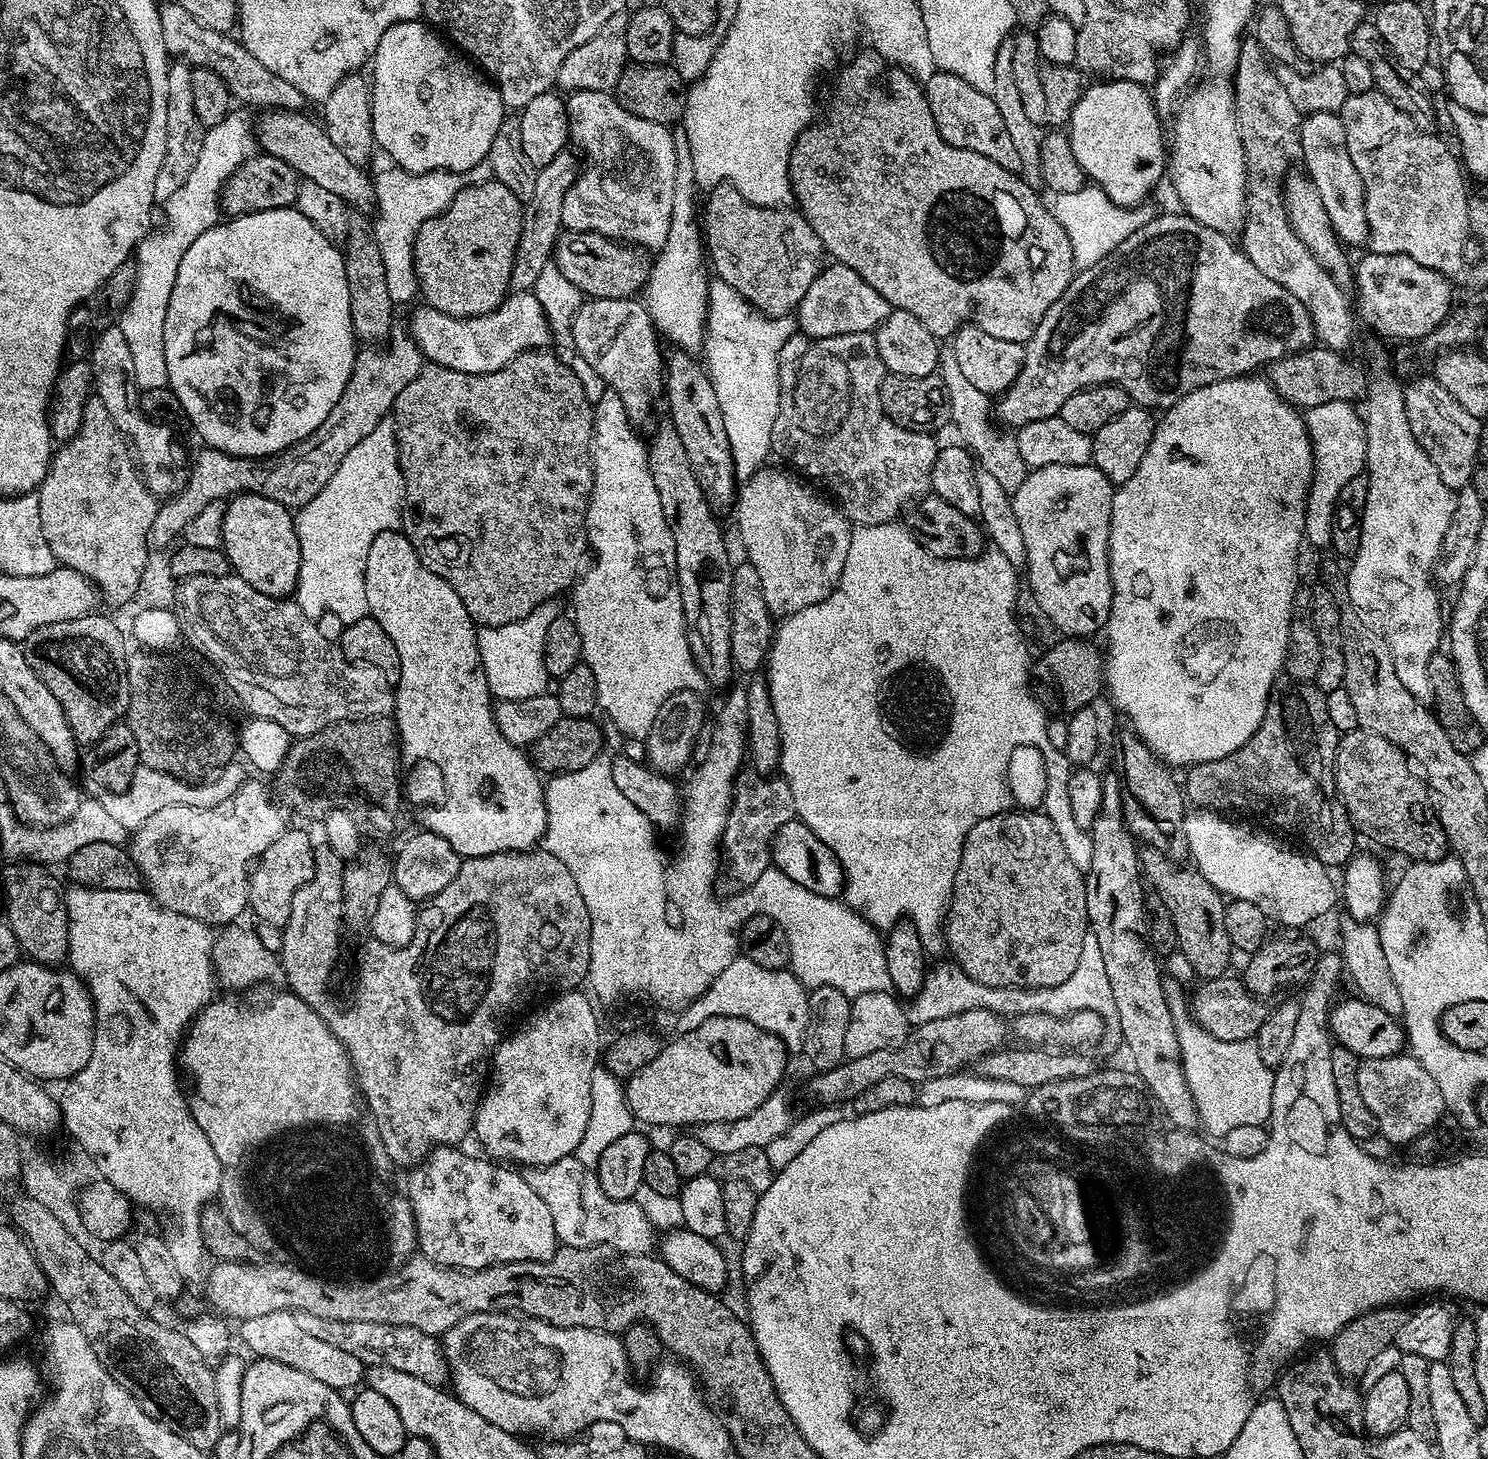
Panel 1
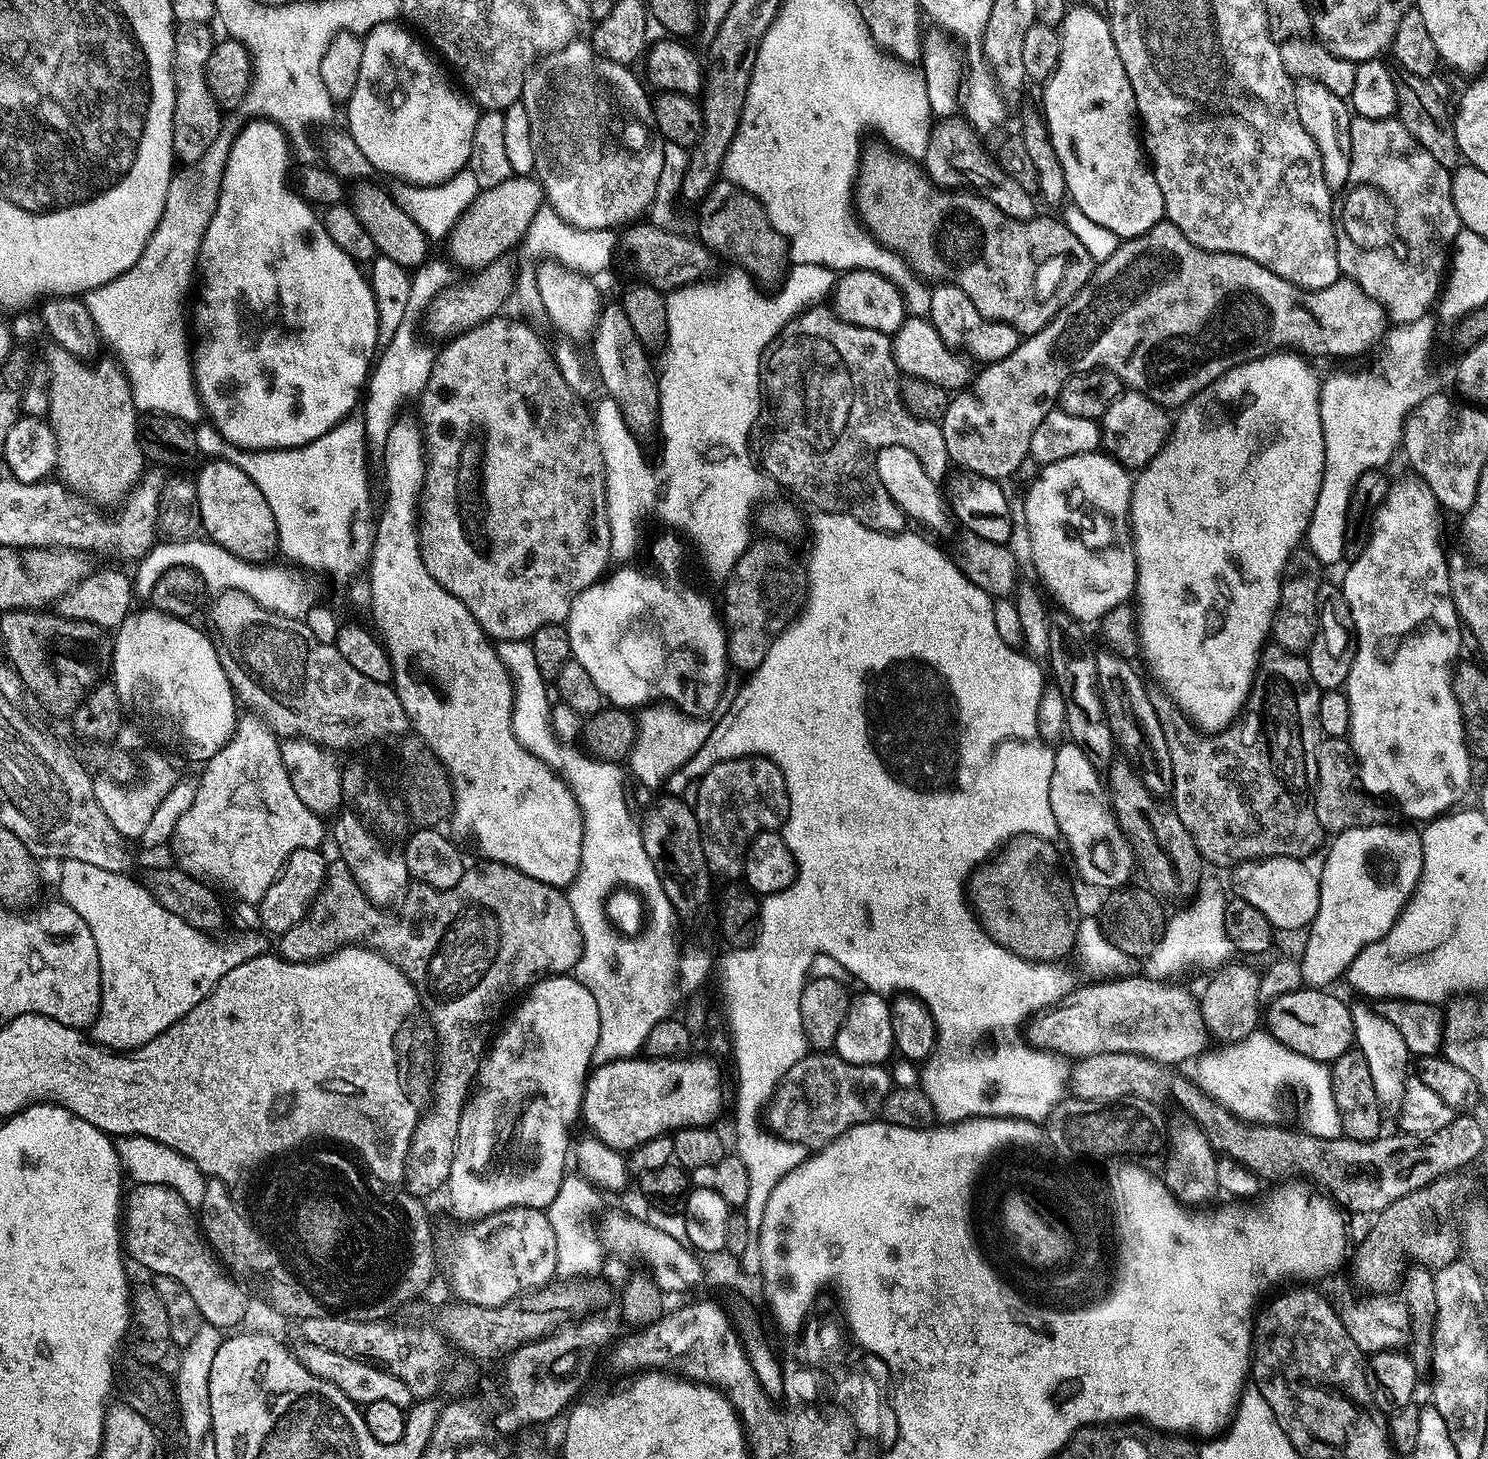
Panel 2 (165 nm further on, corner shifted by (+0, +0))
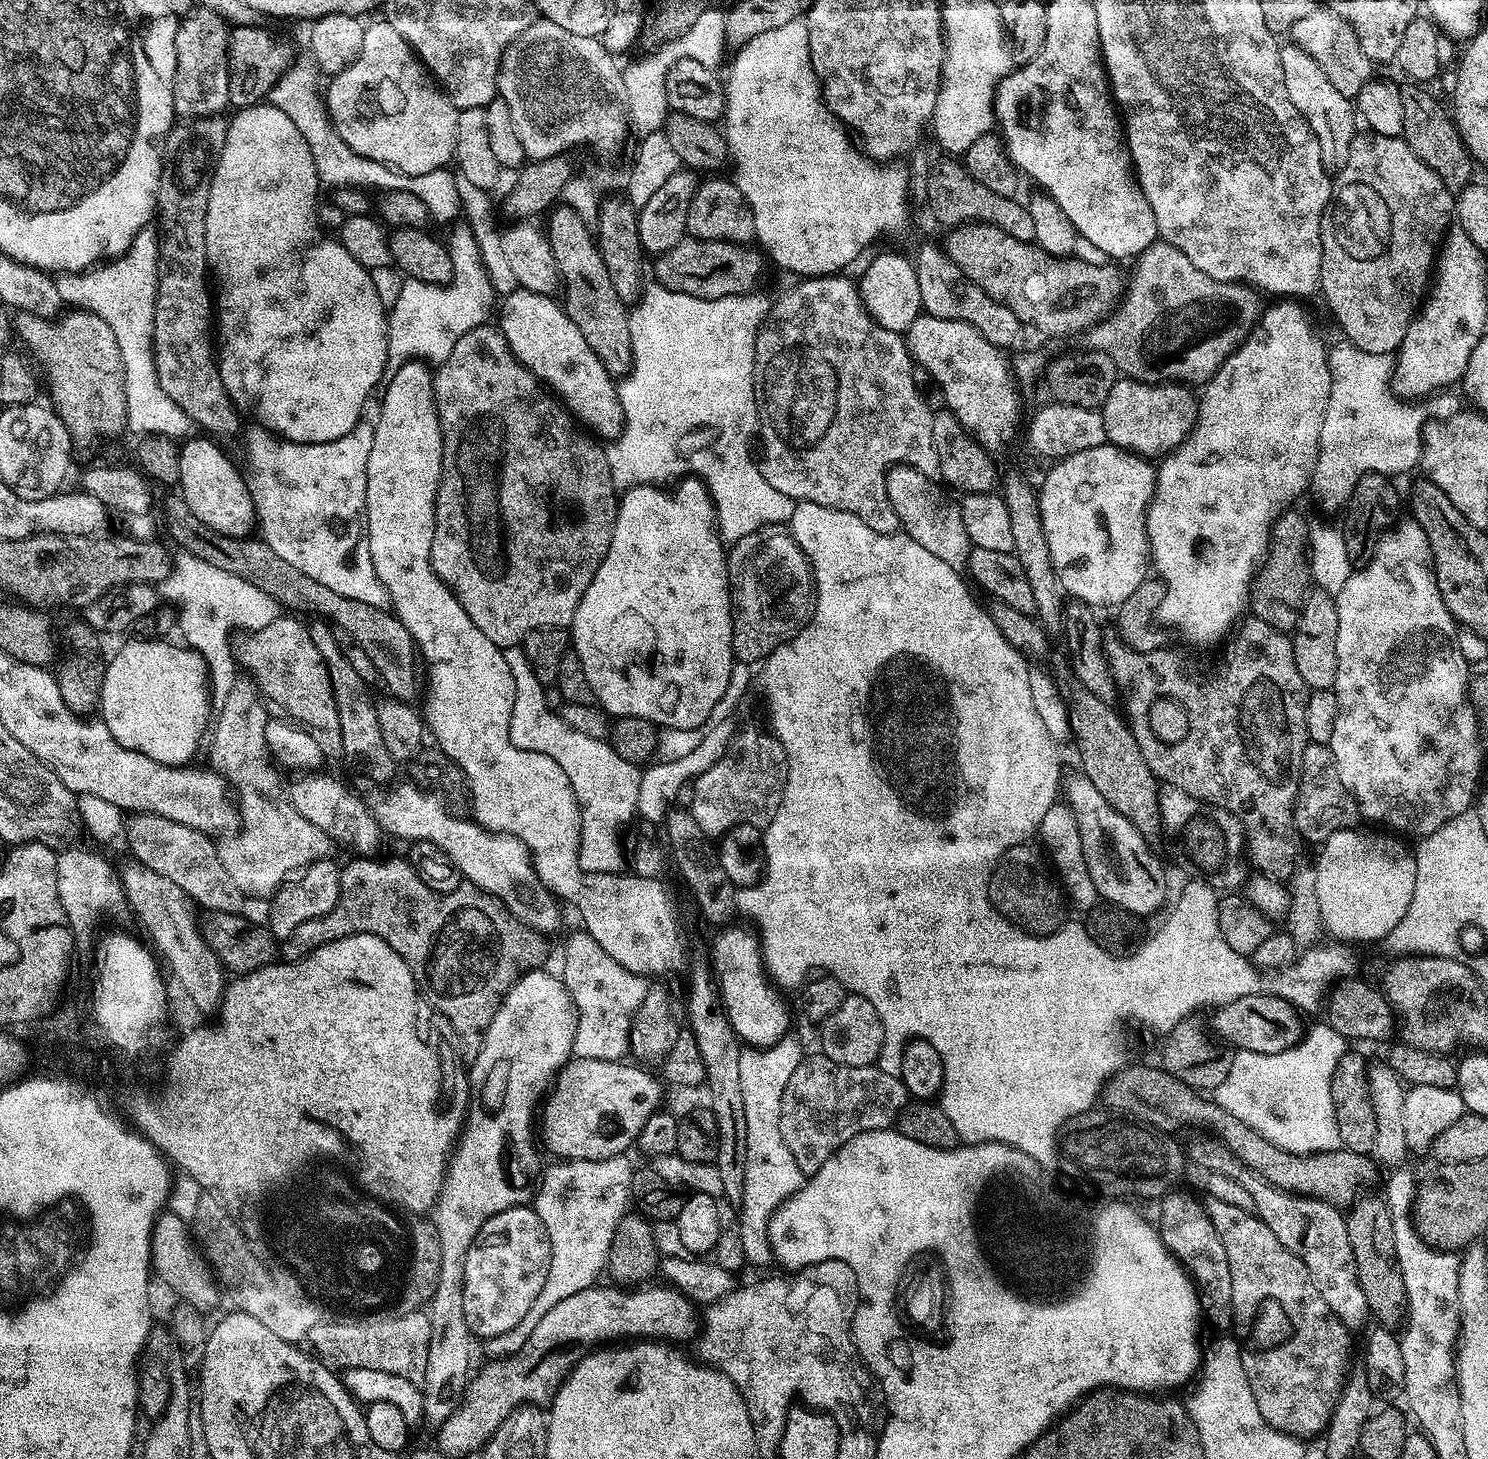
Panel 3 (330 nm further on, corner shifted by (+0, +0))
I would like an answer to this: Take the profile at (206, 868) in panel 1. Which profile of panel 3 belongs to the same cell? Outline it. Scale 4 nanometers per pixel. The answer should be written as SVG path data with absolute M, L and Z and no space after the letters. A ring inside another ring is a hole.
M248 674L237 675L234 686L230 686L230 694L226 694L226 702L218 710L217 716L220 717L217 720L215 717L211 729L211 767L235 788L239 801L244 802L246 809L246 827L233 835L227 841L228 845L224 844L219 849L220 856L227 873L248 898L271 897L293 874L316 860L329 859L334 848L334 842L323 830L298 814L286 795L285 785L284 788L280 785L279 776L268 765L270 760L266 755L264 731L270 713L264 709L264 704L265 697L255 679Z

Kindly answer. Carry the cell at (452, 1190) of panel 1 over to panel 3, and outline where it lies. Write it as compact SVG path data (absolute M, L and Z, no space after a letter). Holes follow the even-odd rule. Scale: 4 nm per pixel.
M532 1206L507 1208L502 1214L494 1214L494 1218L490 1218L480 1227L480 1233L474 1238L466 1254L466 1278L462 1294L462 1307L466 1309L466 1326L470 1326L473 1337L480 1339L481 1336L484 1342L489 1342L522 1322L522 1318L541 1293L542 1286L546 1285L550 1258L551 1246L546 1226L542 1224Z

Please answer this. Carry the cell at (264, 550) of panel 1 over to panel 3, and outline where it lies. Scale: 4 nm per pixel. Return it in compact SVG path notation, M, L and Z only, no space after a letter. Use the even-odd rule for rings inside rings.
M204 434L196 435L179 445L179 495L183 496L186 506L190 506L190 514L194 514L198 522L210 526L210 530L218 530L218 534L227 536L248 536L251 528L253 531L258 524L249 483L245 477L244 480L240 477L239 470L232 465L231 458L216 445L219 443L215 439Z

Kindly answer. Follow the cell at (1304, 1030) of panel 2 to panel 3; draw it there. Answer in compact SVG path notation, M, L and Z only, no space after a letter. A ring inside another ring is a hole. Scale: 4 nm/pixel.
M1266 992L1258 995L1246 995L1234 1002L1219 1005L1213 1012L1212 1028L1221 1039L1221 1043L1237 1051L1258 1054L1280 1054L1299 1043L1304 1028L1296 1014L1297 1009L1284 997Z

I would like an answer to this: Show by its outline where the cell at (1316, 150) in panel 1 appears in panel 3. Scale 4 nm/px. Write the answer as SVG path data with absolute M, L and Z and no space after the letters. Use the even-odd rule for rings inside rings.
M1288 42L1280 49L1282 58L1282 78L1286 78L1286 94L1290 94L1290 102L1298 106L1302 118L1314 130L1314 138L1318 138L1318 150L1322 150L1322 166L1330 174L1338 173L1346 166L1346 158L1350 158L1350 142L1358 134L1358 116L1354 111L1351 99L1338 94L1338 89L1326 78L1326 73L1306 50Z

